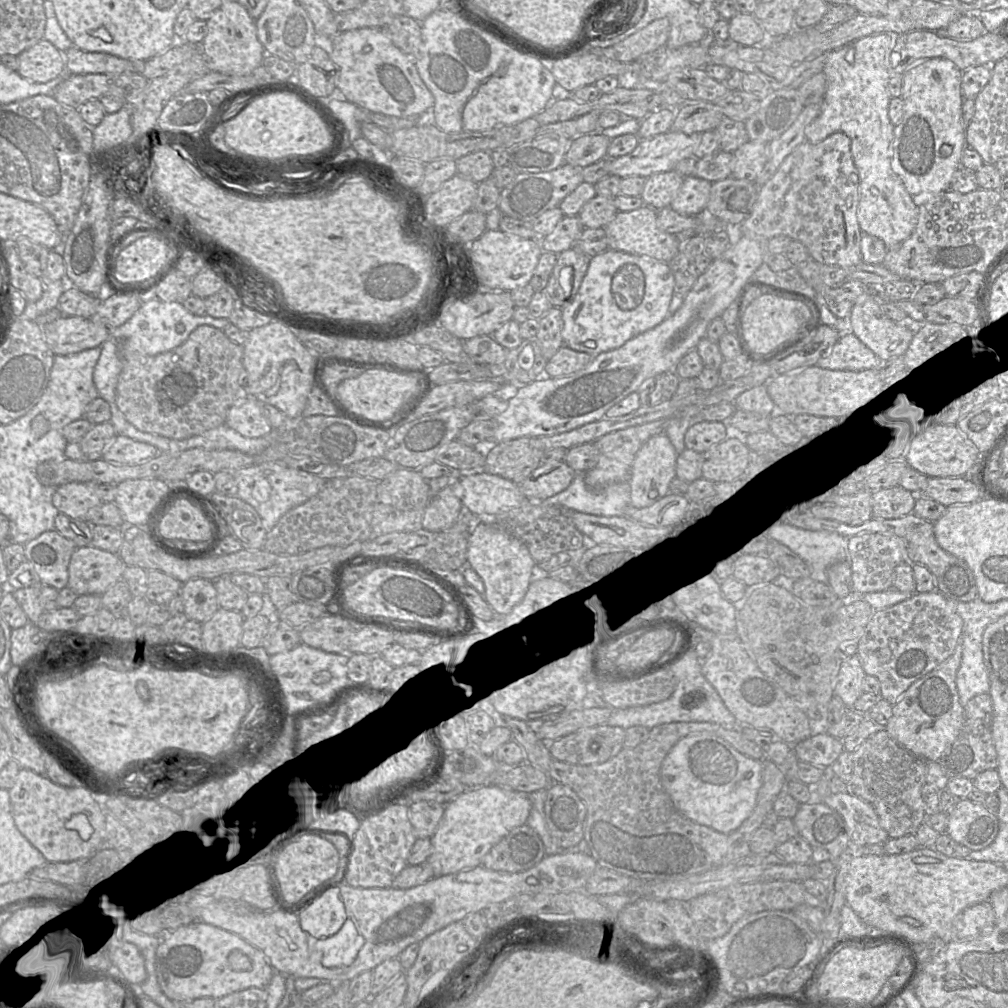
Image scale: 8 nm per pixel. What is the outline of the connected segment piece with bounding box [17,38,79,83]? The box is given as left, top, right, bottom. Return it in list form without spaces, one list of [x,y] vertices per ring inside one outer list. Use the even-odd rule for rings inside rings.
[[[44,38],[17,58],[19,75],[36,83],[47,83],[58,76],[79,75],[67,73],[64,54]]]

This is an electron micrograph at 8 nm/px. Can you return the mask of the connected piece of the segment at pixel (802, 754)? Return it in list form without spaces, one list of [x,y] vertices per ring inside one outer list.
[[[825,732],[795,744],[793,750],[800,761],[826,768],[844,751],[844,745],[842,740]]]

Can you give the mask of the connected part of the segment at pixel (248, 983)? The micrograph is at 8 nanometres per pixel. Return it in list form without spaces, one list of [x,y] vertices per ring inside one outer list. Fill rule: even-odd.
[[[201,921],[180,926],[164,935],[164,941],[157,949],[156,970],[162,991],[168,998],[177,1002],[203,997],[219,999],[247,988],[266,988],[275,973],[265,954],[259,948],[237,934]],[[233,950],[240,950],[250,958],[252,967],[249,970],[235,971],[230,967],[228,957]]]

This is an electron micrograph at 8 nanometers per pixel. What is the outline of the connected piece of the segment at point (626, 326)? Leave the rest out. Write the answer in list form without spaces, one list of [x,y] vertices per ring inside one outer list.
[[[607,249],[592,257],[573,301],[561,309],[563,345],[595,358],[654,328],[669,316],[675,278],[669,263]]]

